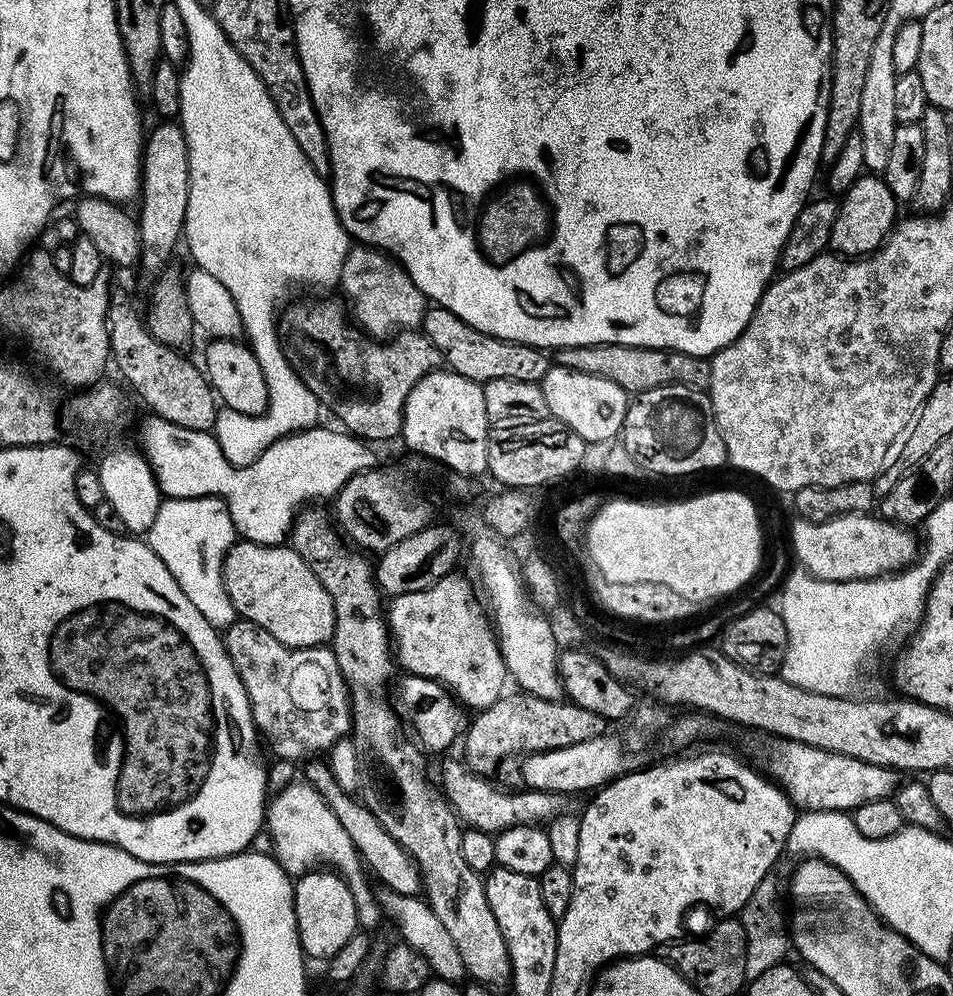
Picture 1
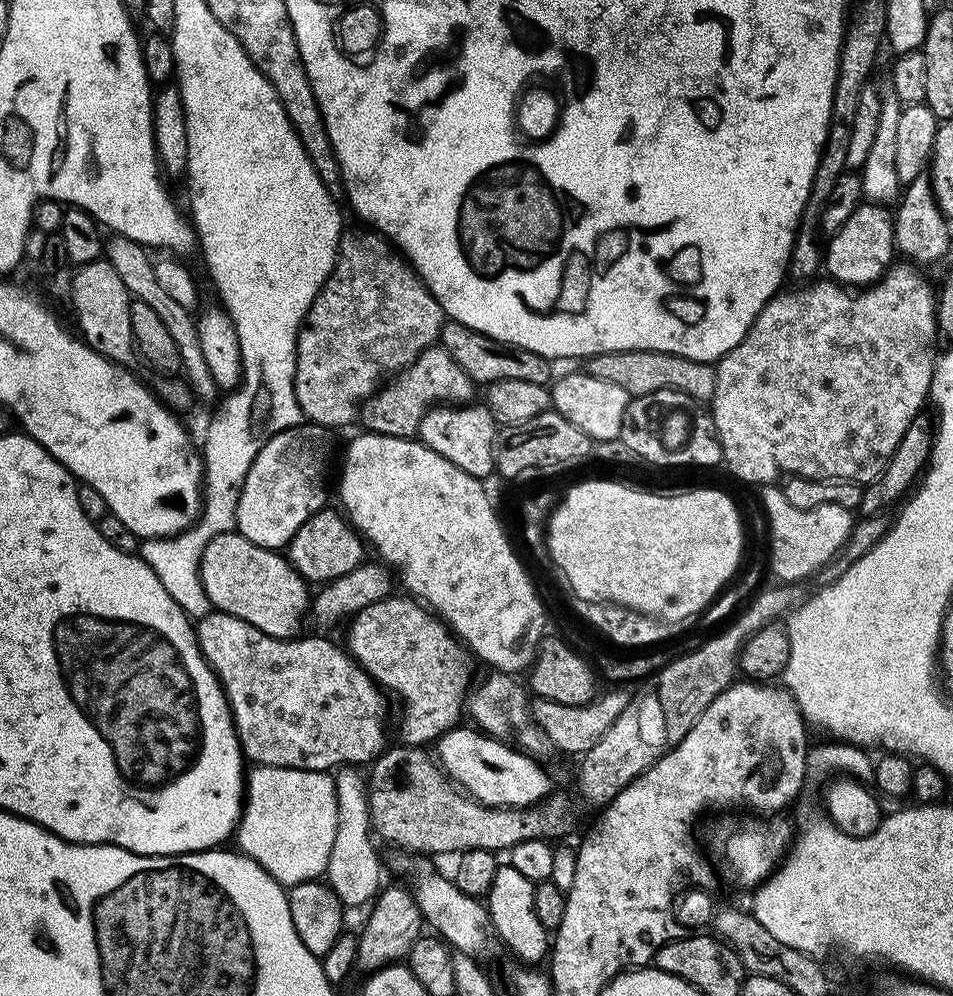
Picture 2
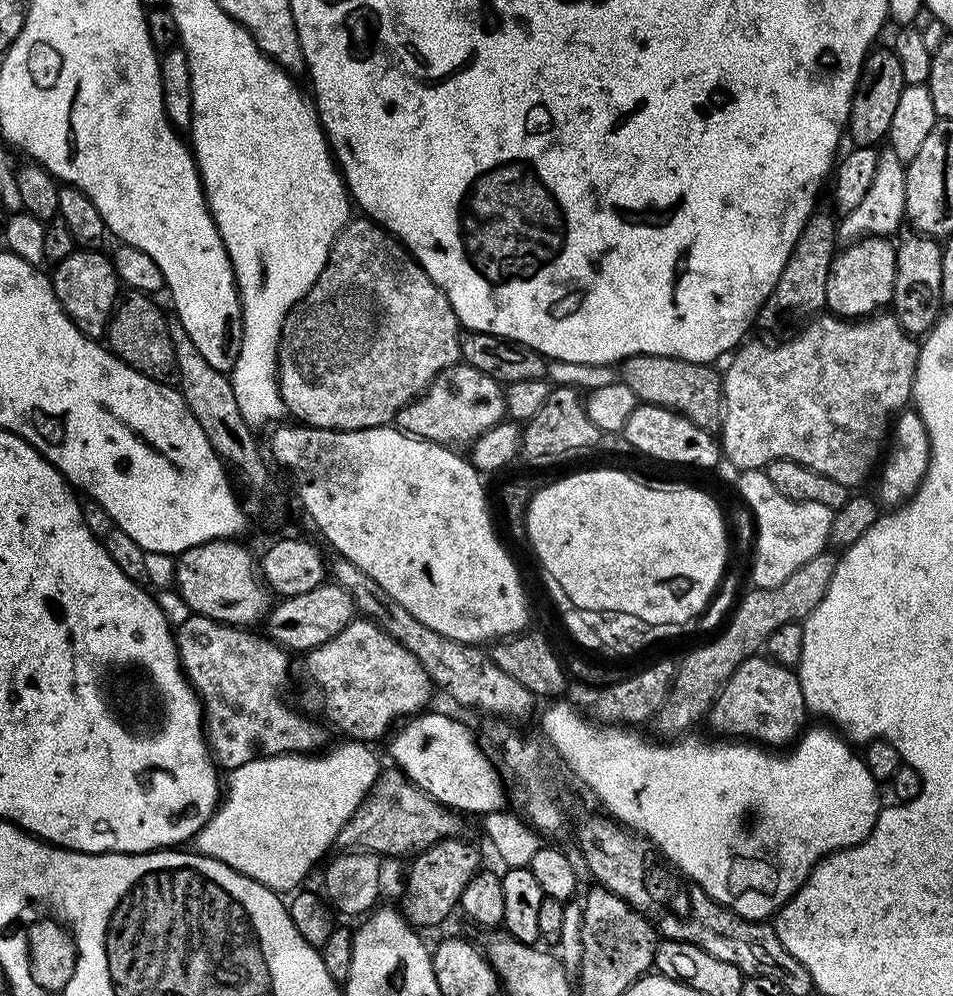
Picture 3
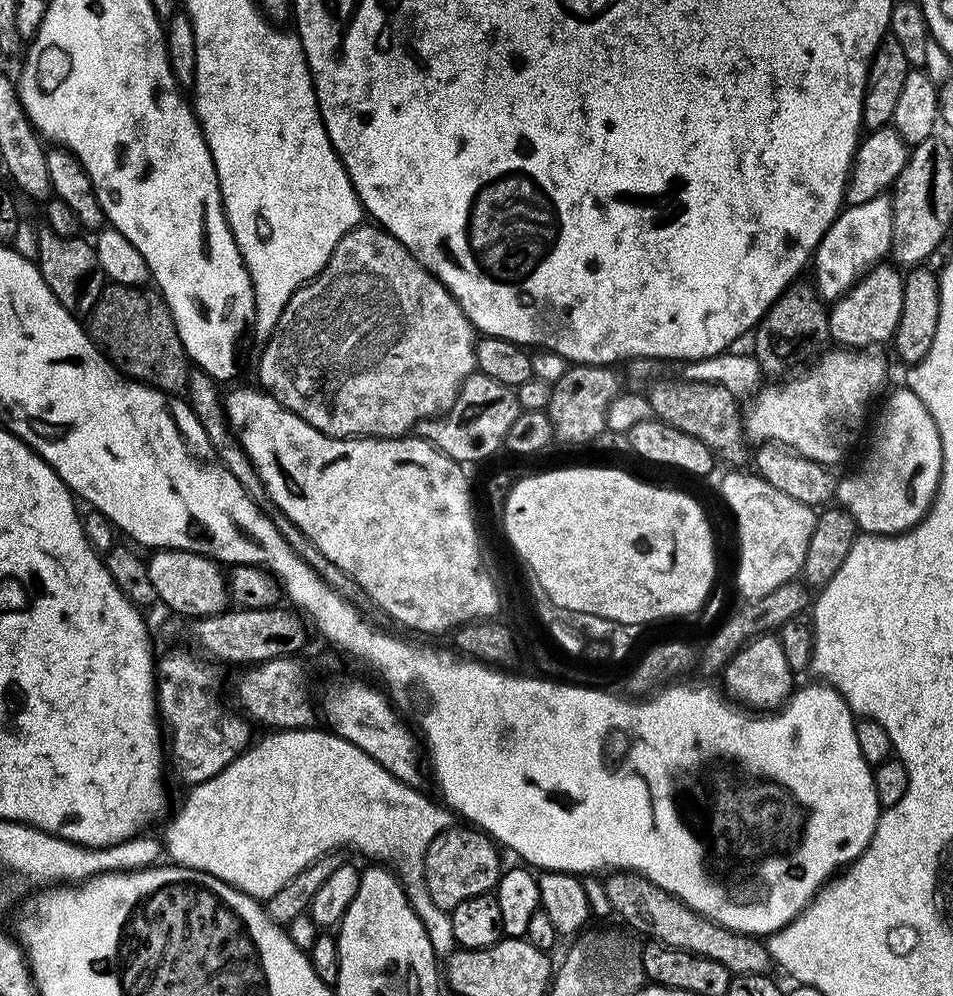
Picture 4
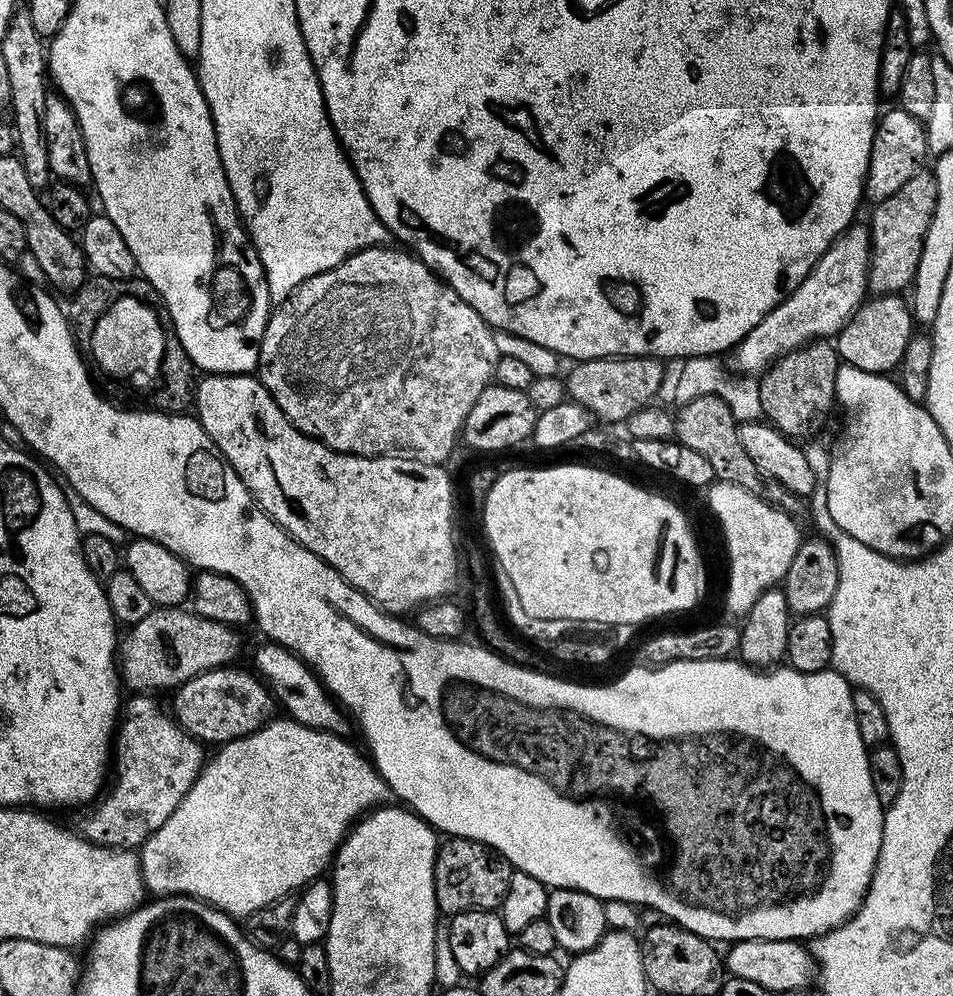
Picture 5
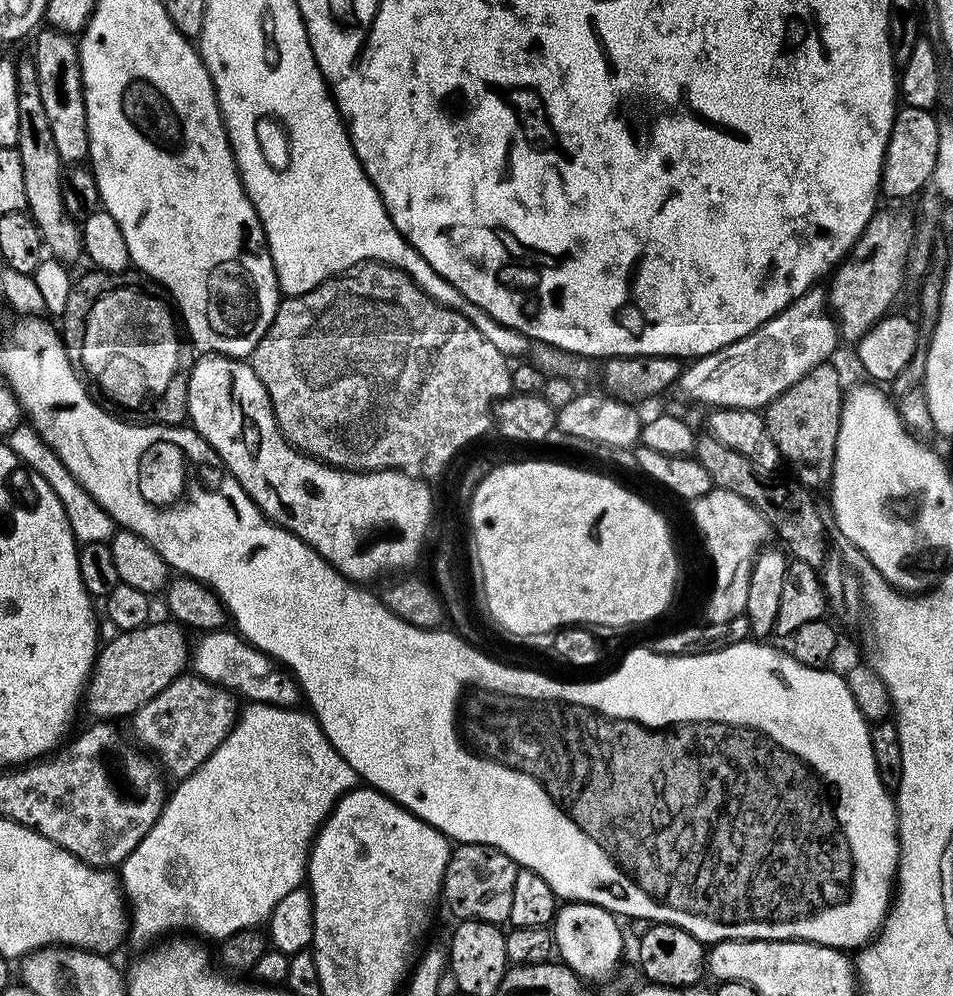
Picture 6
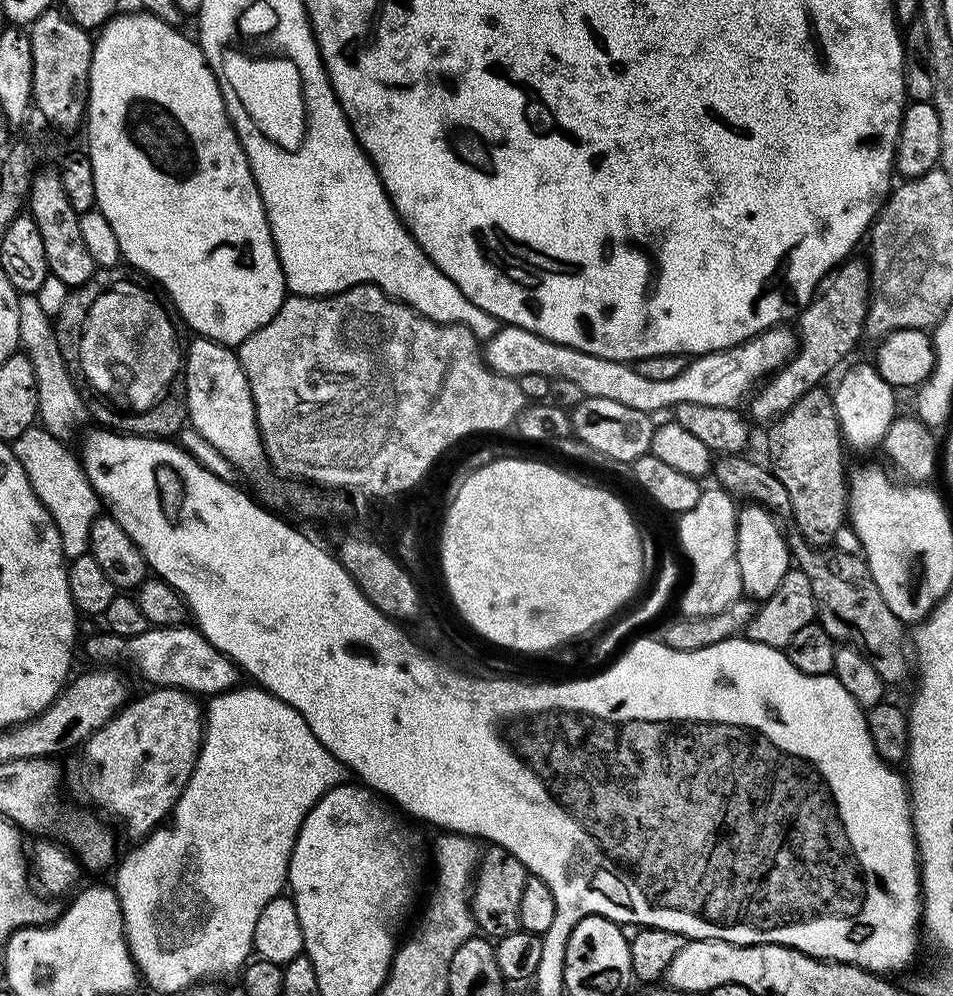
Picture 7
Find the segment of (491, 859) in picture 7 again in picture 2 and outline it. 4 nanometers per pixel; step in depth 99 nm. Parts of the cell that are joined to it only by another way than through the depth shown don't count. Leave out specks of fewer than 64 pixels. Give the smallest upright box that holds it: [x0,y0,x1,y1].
[354,885,426,976]

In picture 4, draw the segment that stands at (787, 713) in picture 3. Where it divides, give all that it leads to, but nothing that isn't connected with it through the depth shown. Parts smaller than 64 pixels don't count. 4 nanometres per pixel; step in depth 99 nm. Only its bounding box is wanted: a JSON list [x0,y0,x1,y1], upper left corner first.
[722,635,794,710]

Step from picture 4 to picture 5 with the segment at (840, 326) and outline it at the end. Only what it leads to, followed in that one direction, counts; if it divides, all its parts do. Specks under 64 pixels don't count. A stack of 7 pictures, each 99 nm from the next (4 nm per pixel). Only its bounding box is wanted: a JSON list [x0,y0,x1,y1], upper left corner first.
[834,294,914,374]

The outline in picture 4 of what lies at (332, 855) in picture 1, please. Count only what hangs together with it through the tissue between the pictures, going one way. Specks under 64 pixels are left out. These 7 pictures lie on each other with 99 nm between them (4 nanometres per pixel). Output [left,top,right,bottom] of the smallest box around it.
[164,727,458,958]

